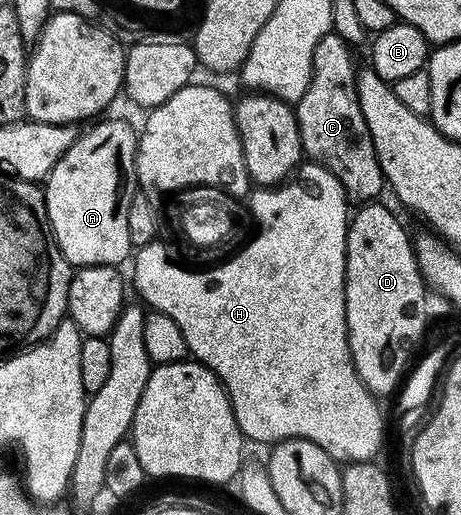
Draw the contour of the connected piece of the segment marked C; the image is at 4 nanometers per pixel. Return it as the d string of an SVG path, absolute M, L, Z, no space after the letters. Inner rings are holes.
M331 33L322 38L312 53L314 72L308 89L297 101L296 114L305 158L328 168L342 182L347 196L353 202L355 199L355 204L365 205L381 196L384 180L364 113L360 113L358 67L353 54L350 44L340 36Z

